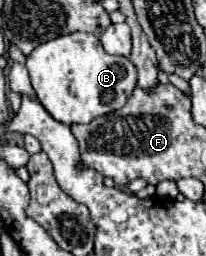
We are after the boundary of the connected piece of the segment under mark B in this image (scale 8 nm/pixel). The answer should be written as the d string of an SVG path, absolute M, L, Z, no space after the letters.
M74 32L40 44L26 60L32 88L40 104L62 124L88 124L98 116L122 108L132 94L138 74L124 56L106 54L92 34Z

